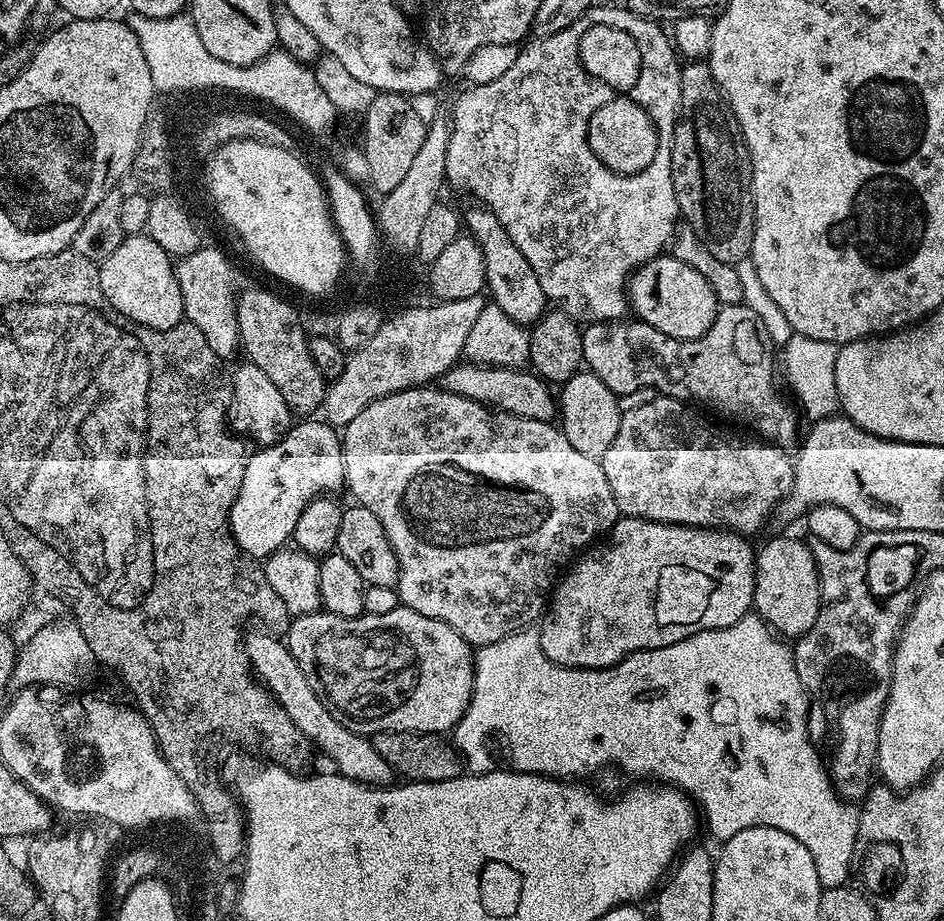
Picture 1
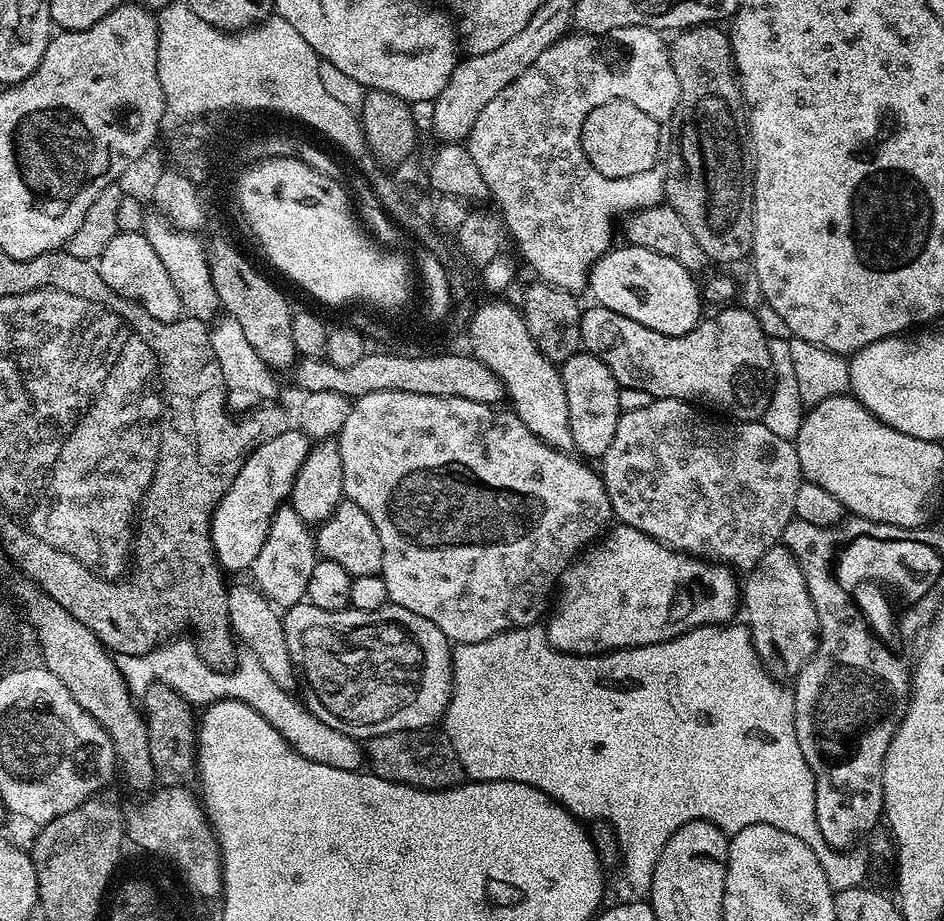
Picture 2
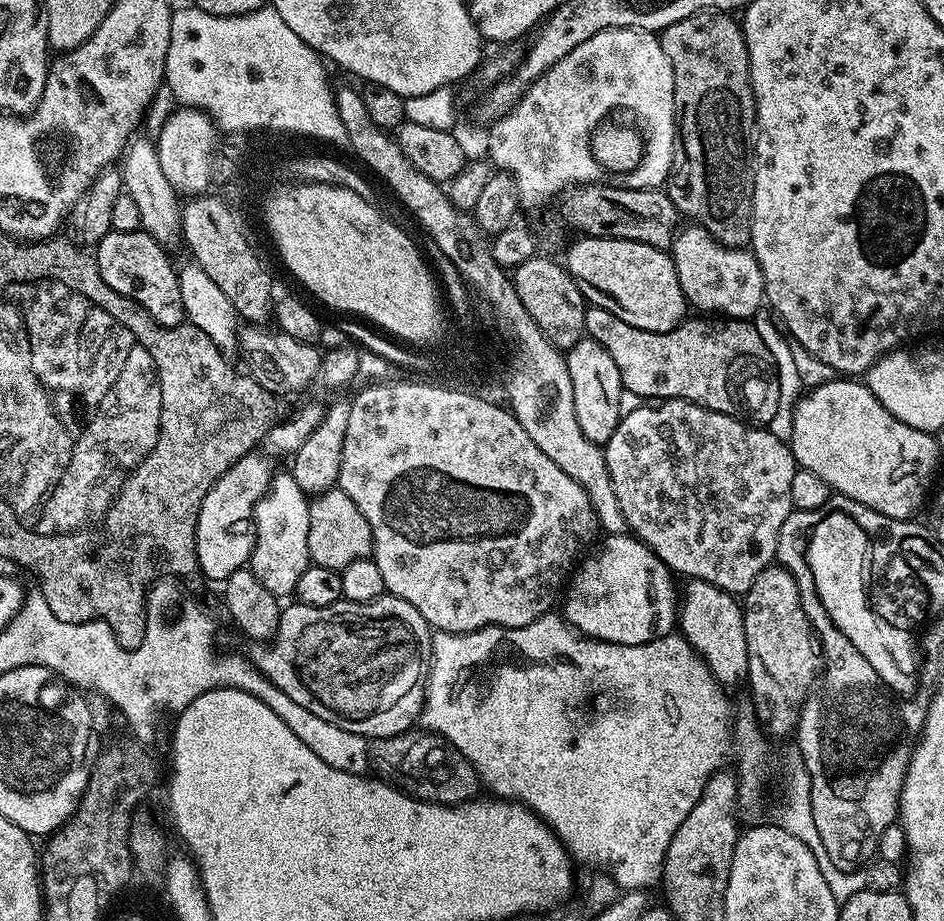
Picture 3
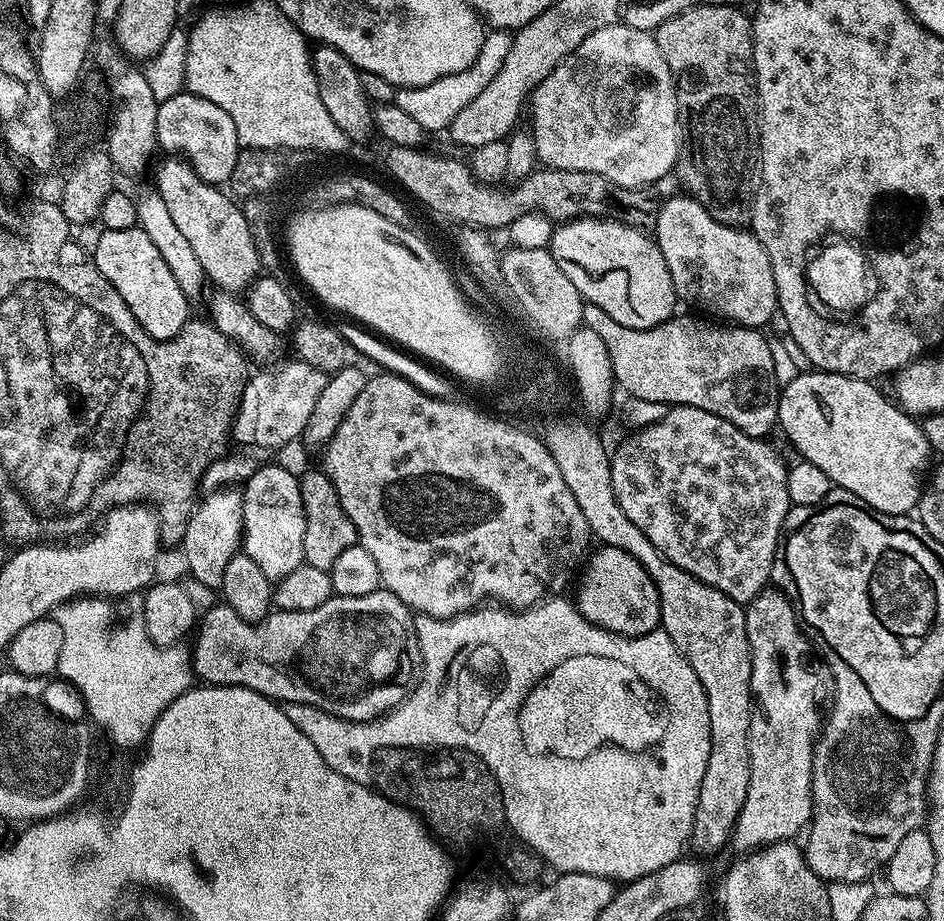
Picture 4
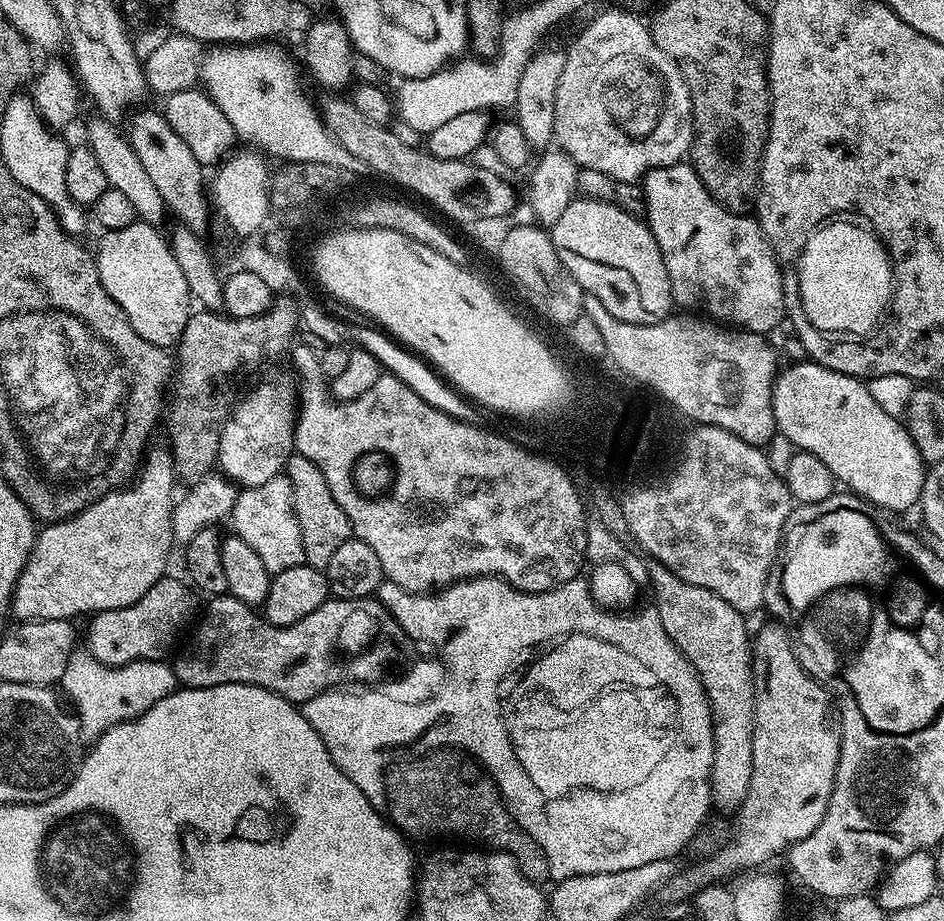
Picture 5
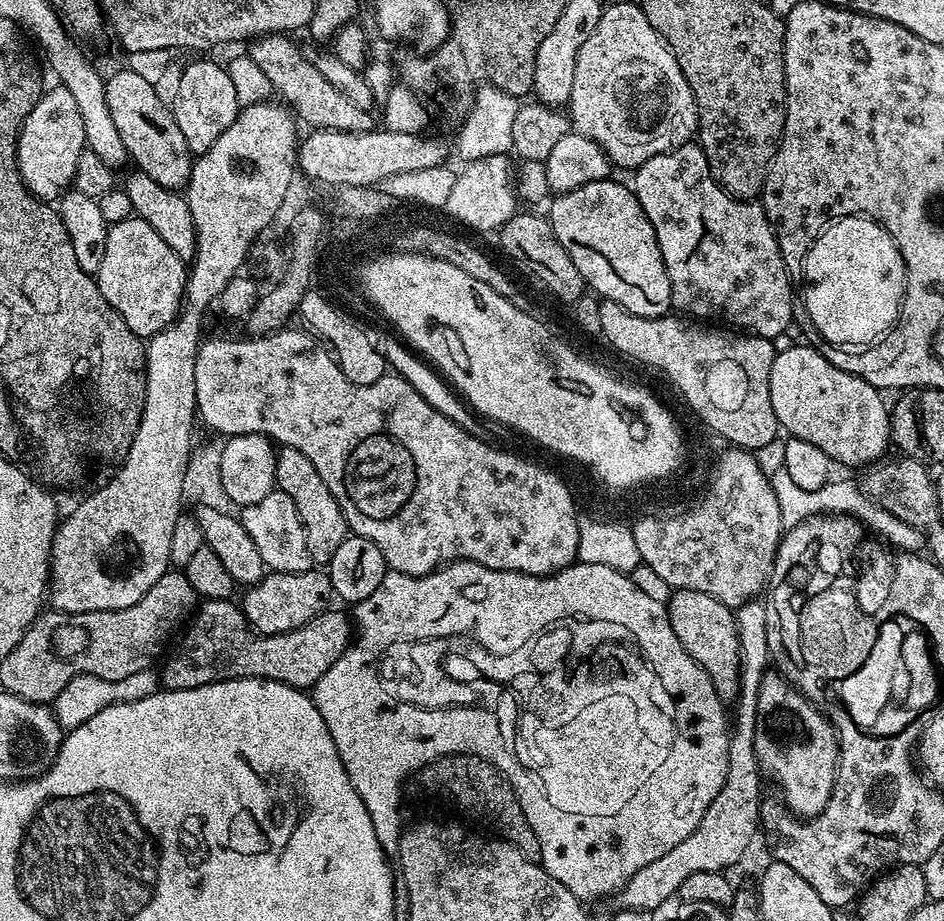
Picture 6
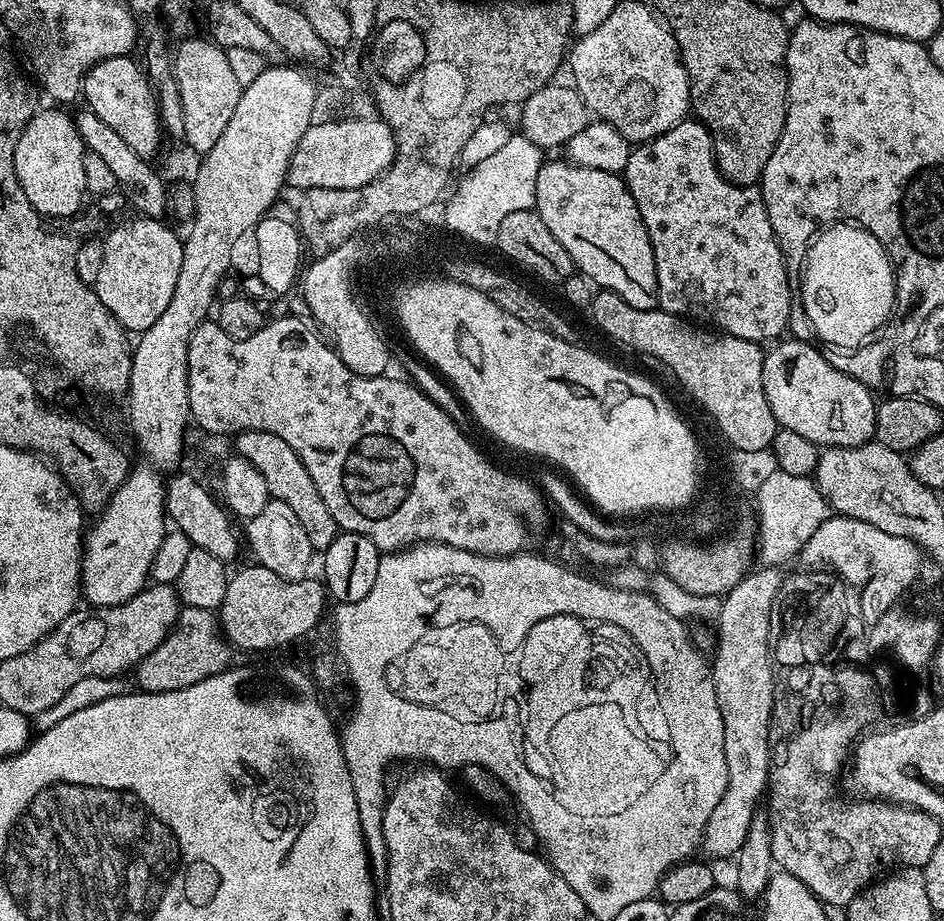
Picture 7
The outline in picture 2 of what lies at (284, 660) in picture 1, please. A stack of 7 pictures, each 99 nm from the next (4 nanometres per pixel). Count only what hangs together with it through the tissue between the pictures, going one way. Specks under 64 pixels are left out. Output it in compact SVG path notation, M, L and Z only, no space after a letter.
M255 583L232 584L228 590L228 626L232 635L247 651L258 658L258 663L266 669L266 674L278 682L287 690L294 689L296 680L292 677L294 665L290 658L290 652L286 650L286 630L284 629L284 617L278 611L275 604L261 594Z

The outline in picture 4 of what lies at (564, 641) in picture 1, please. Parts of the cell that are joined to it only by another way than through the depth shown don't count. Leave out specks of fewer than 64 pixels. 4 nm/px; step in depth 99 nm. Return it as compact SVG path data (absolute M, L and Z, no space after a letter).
M600 546L597 549L596 553L593 551L587 557L586 567L583 569L583 572L585 571L584 577L582 577L582 572L579 577L579 580L581 579L580 585L578 585L579 580L575 585L577 588L574 603L576 609L582 614L582 618L586 618L591 624L602 630L610 630L619 636L641 636L659 628L660 599L658 598L658 586L650 578L650 574L646 574L646 570L640 565L638 558L631 556L626 550L618 550L617 548Z

